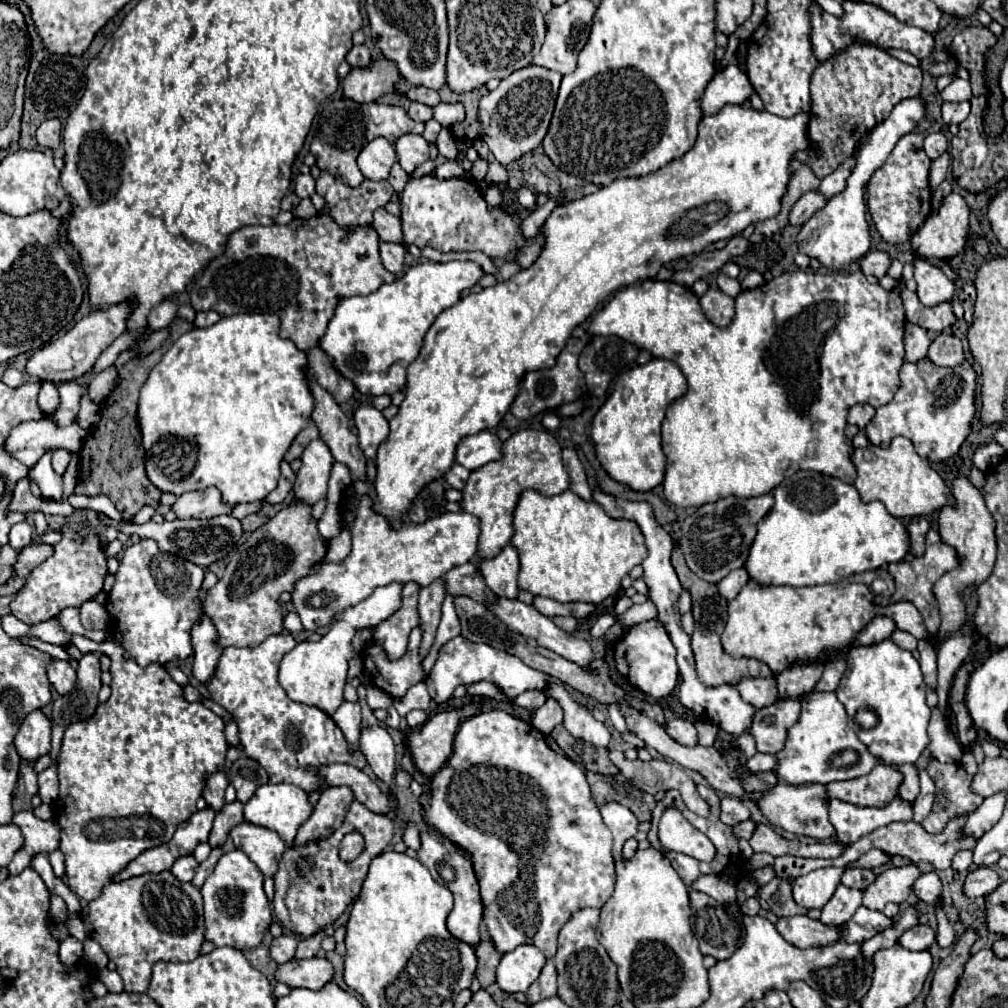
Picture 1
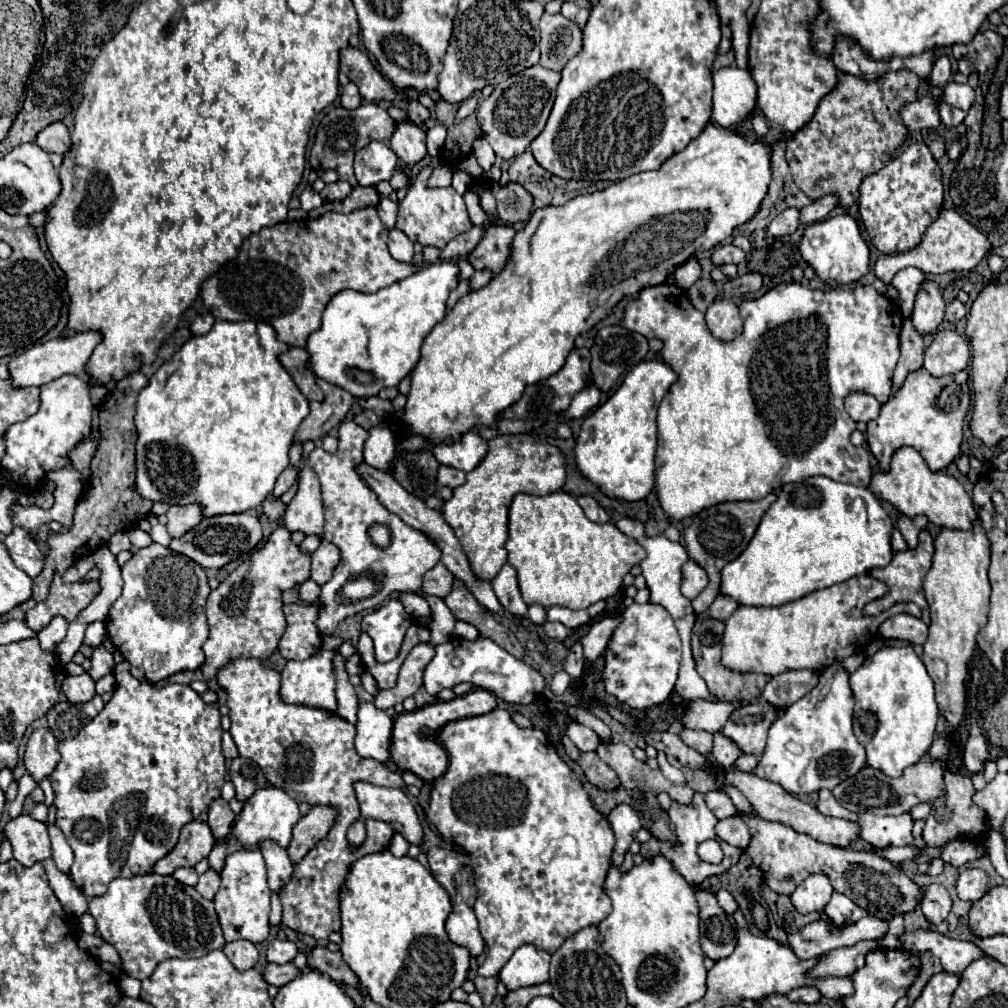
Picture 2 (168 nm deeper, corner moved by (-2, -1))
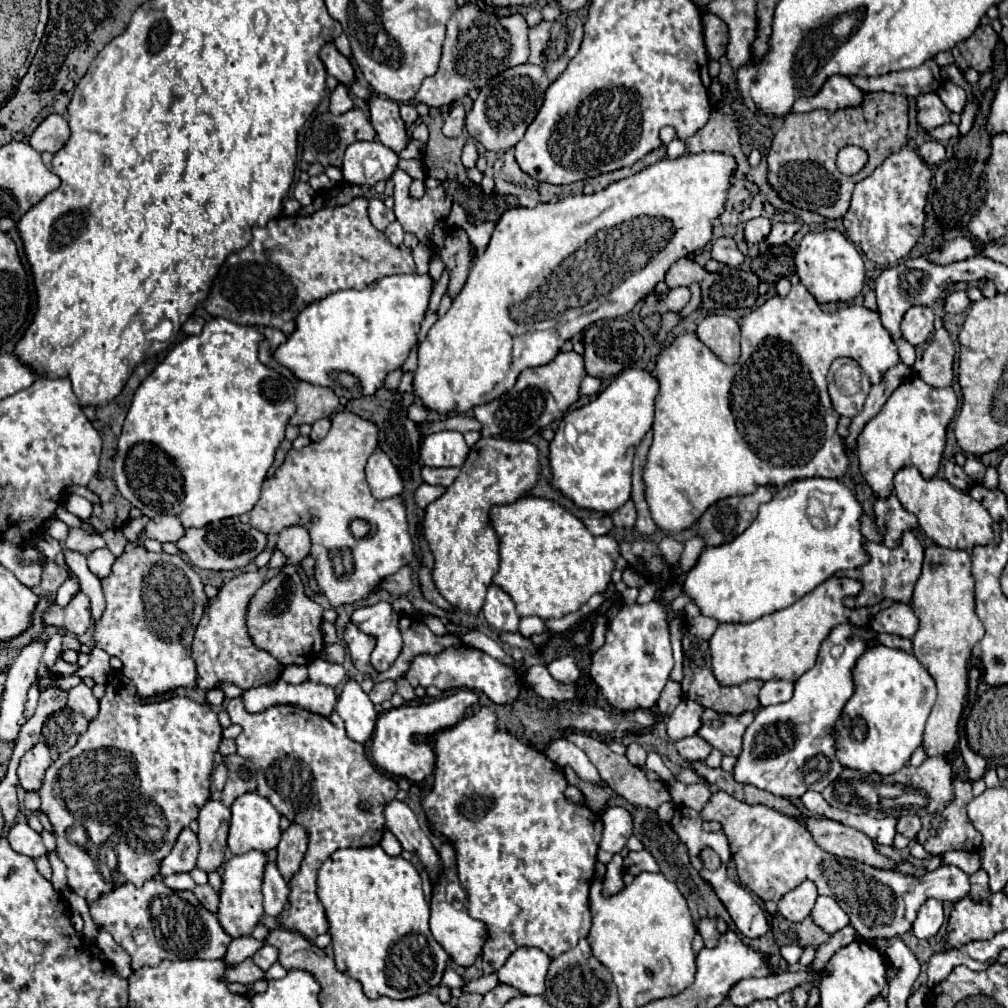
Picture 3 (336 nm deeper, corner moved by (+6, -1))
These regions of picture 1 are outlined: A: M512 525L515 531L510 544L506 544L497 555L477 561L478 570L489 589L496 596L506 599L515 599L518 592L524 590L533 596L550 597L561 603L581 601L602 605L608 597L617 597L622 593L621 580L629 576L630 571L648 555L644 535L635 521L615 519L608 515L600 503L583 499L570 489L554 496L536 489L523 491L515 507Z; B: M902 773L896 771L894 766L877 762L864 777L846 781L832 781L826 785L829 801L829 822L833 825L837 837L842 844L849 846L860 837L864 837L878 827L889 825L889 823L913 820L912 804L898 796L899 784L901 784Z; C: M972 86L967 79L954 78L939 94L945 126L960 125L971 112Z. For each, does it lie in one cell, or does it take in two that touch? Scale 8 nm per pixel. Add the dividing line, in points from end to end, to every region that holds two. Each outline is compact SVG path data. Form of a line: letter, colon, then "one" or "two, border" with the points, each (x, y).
A: two, border (510, 544), (518, 553), (519, 571), (517, 585), (520, 589)
B: two, border (897, 796), (886, 806), (881, 807), (858, 806), (838, 798), (830, 799)
C: two, border (969, 100), (955, 101), (941, 102)

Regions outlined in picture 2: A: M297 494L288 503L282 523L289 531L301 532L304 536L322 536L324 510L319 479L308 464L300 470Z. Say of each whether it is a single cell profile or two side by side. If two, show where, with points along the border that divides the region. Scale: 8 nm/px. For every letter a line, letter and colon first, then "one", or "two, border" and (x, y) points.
A: one

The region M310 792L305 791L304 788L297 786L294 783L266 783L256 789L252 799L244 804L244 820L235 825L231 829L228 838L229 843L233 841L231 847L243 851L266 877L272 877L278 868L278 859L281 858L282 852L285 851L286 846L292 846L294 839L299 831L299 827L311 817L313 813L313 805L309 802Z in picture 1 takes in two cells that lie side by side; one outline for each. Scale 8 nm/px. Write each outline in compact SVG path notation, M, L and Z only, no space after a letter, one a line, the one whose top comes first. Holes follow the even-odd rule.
M266 783L256 789L252 799L244 804L244 820L273 829L281 836L285 846L292 846L299 831L299 827L311 817L313 805L309 802L310 792L294 783Z
M241 820L241 823L231 829L229 843L233 841L231 847L243 851L266 877L272 877L278 868L278 859L286 846L273 829L261 827Z

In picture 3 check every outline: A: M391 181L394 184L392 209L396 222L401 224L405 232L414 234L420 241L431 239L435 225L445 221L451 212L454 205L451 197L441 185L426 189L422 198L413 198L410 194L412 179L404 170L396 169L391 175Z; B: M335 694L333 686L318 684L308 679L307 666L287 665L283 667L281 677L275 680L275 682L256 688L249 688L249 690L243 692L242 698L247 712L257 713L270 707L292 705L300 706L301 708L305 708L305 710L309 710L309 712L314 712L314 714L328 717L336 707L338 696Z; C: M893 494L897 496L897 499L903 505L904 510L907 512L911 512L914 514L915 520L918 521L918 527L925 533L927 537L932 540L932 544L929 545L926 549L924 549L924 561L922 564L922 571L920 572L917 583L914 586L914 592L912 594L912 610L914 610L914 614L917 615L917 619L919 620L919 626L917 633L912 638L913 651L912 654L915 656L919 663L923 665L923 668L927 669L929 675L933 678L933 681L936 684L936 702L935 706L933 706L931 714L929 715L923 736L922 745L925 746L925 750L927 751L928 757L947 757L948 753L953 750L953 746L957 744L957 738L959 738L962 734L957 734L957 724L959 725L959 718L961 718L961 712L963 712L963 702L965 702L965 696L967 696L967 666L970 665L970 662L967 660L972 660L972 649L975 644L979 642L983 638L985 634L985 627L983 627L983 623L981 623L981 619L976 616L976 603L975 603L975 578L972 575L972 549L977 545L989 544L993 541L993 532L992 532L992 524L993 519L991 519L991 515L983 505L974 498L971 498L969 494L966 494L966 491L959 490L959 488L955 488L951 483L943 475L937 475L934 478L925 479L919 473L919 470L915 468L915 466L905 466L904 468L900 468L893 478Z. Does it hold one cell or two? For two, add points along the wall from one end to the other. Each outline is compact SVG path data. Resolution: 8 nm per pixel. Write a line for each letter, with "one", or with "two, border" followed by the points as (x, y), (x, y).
A: one
B: two, border (280, 678), (282, 677), (291, 683), (298, 683), (307, 679)
C: two, border (933, 543), (944, 547), (958, 547), (970, 552)

